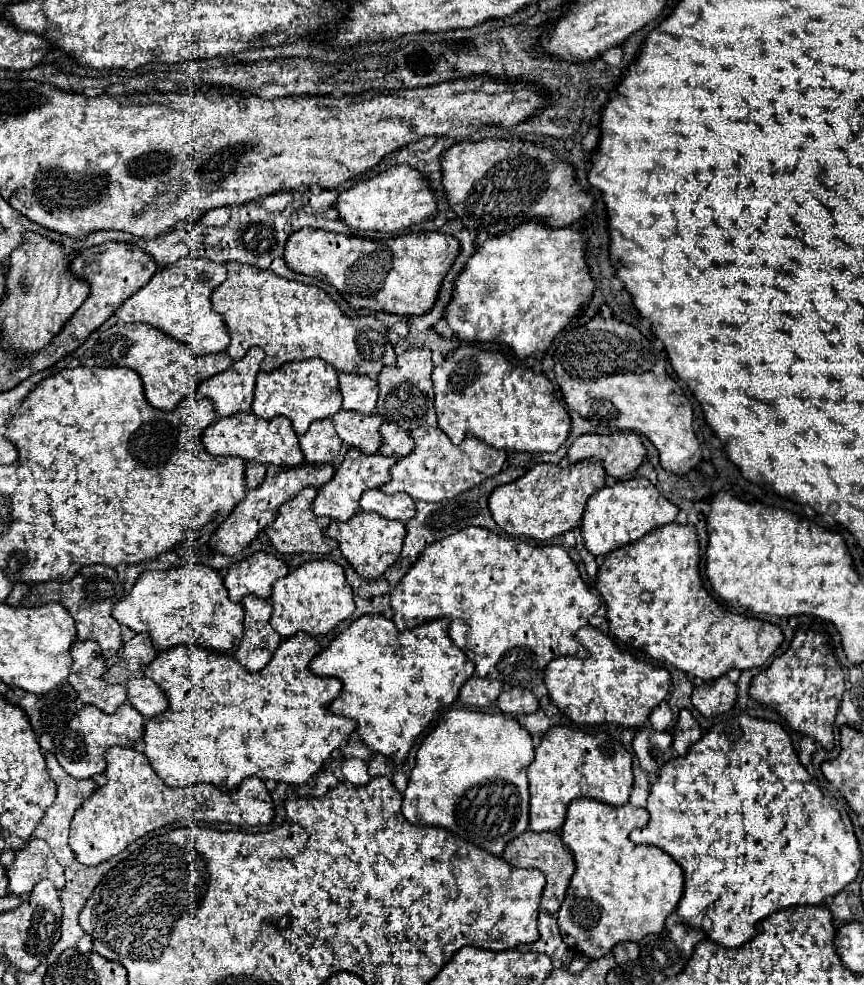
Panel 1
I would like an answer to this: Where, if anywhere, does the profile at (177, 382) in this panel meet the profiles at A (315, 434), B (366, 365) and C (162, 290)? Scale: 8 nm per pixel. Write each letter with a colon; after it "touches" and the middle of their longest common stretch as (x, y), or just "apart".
A: apart
B: touches (229, 355)
C: touches (172, 337)

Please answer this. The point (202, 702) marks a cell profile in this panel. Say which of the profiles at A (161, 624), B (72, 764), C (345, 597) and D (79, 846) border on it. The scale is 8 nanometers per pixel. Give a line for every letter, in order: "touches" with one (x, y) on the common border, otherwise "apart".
A: touches (197, 645)
B: touches (143, 729)
C: touches (300, 632)
D: touches (196, 783)

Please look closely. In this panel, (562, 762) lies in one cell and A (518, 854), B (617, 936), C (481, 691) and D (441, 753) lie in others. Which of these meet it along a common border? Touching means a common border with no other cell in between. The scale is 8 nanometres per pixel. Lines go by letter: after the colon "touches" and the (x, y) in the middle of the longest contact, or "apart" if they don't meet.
A: touches (543, 831)
B: touches (589, 798)
C: apart
D: touches (528, 787)

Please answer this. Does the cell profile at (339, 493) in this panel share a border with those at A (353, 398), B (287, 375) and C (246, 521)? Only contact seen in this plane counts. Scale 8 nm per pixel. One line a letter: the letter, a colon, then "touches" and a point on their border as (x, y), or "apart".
A: apart
B: apart
C: touches (330, 480)

